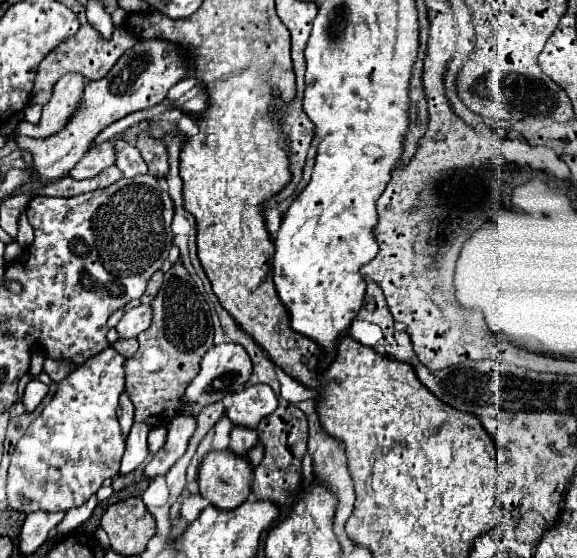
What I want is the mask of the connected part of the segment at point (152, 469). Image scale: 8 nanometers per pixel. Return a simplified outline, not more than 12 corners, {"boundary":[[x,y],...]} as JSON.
{"boundary":[[175,415],[165,447],[147,463],[155,479],[183,455],[195,433],[195,415]]}

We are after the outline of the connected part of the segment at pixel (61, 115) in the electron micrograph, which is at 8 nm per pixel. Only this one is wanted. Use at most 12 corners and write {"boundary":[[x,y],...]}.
{"boundary":[[75,71],[55,83],[31,137],[55,135],[79,109],[85,77]]}

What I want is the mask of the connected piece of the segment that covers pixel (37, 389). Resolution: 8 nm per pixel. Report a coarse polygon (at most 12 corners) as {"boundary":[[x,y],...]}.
{"boundary":[[29,381],[23,395],[25,413],[35,411],[49,387]]}

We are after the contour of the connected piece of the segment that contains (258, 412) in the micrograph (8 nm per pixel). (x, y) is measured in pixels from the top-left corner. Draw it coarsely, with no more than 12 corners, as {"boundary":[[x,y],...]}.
{"boundary":[[265,383],[245,385],[231,395],[227,417],[241,427],[277,409]]}

